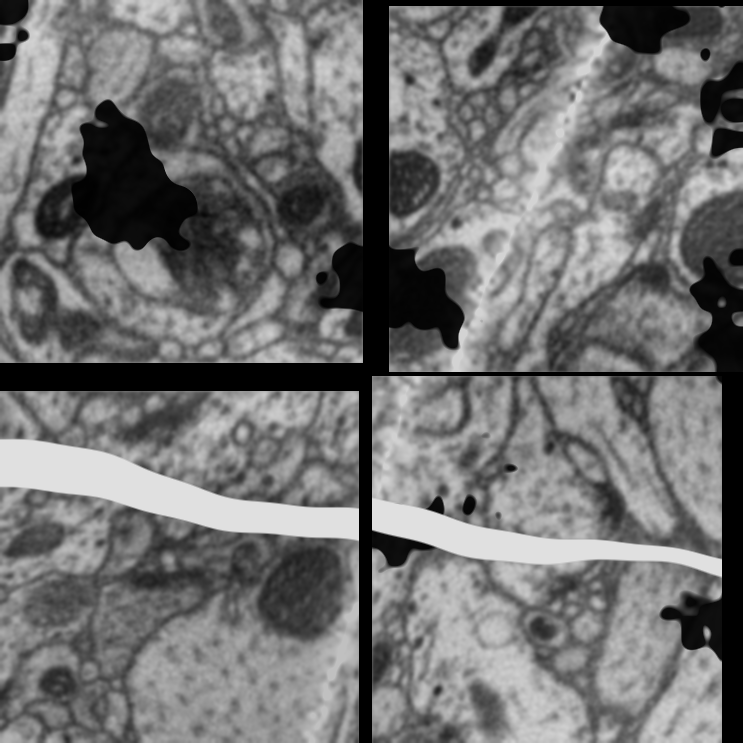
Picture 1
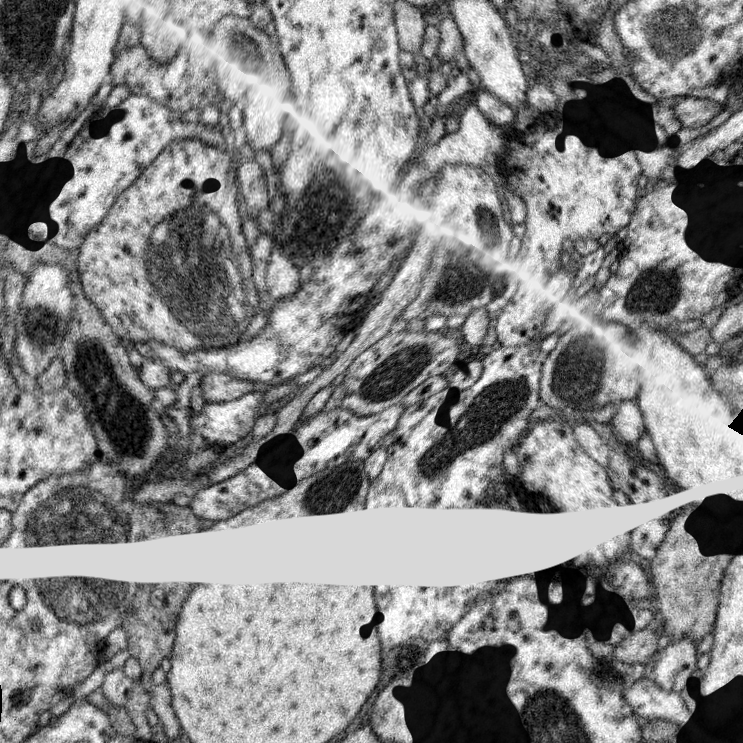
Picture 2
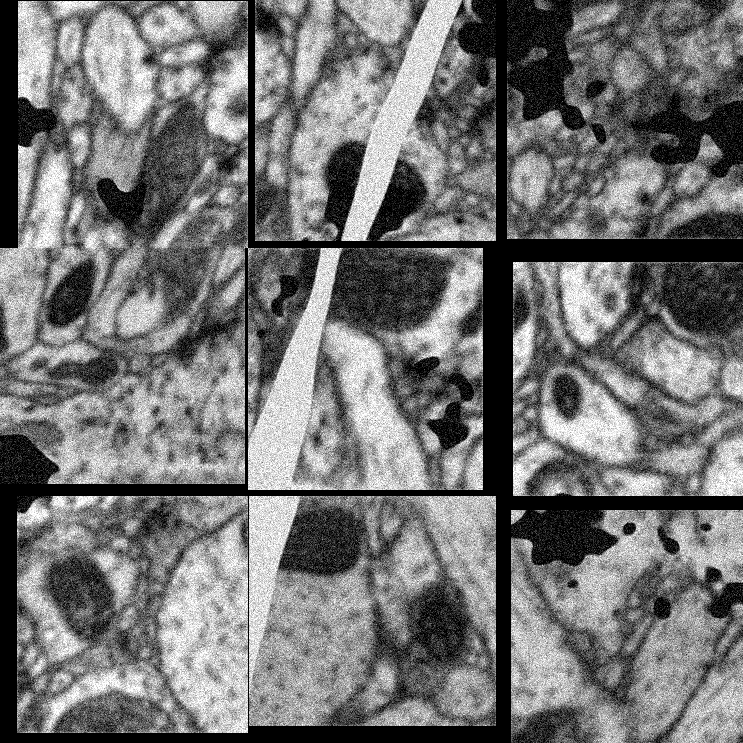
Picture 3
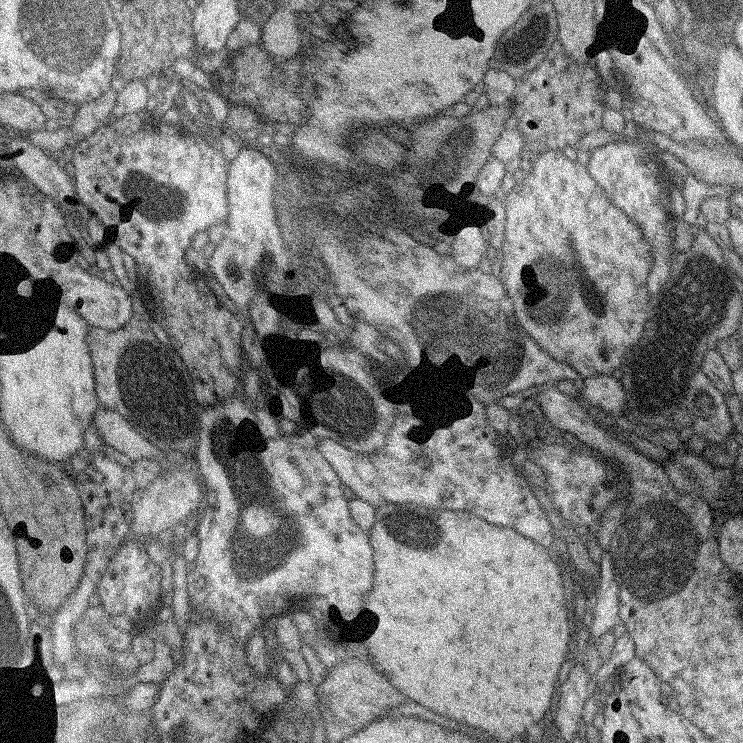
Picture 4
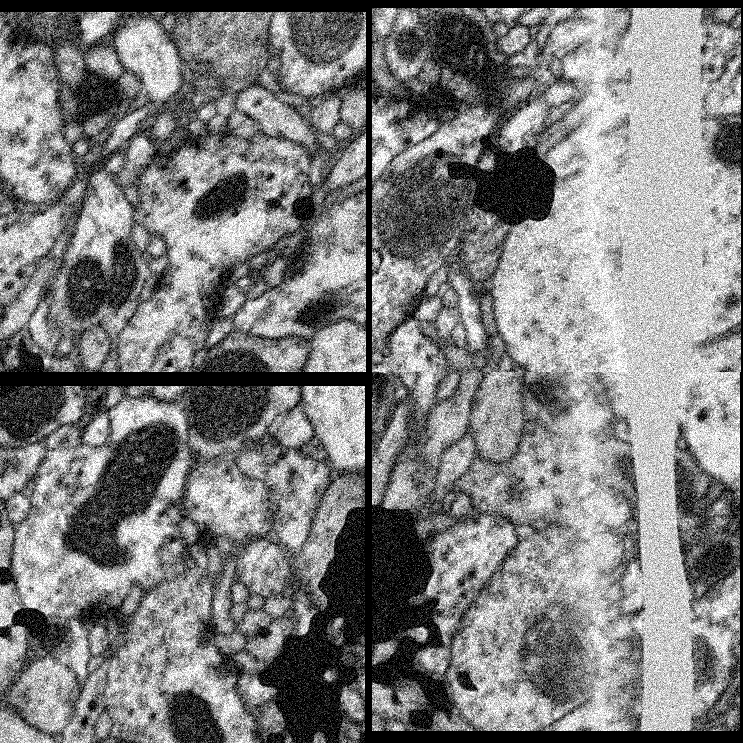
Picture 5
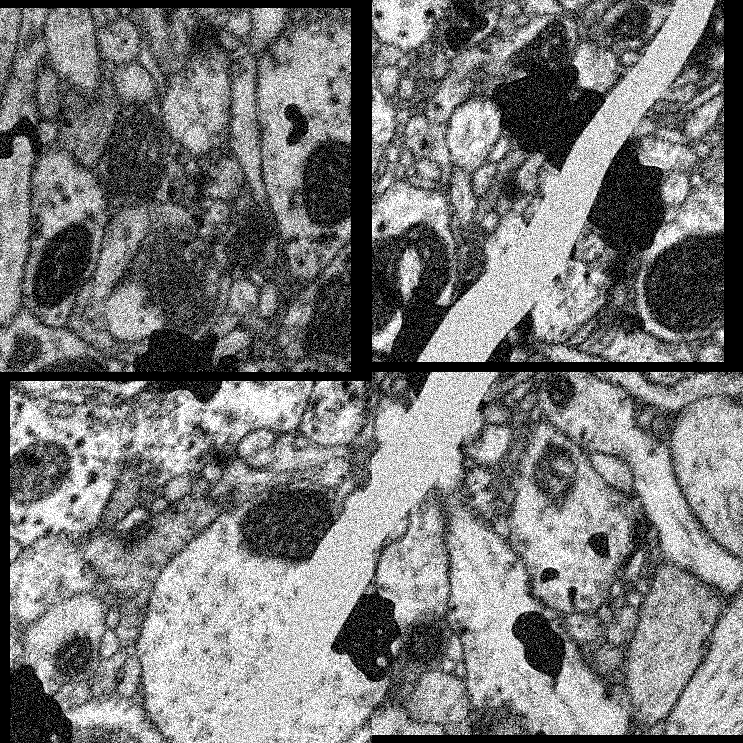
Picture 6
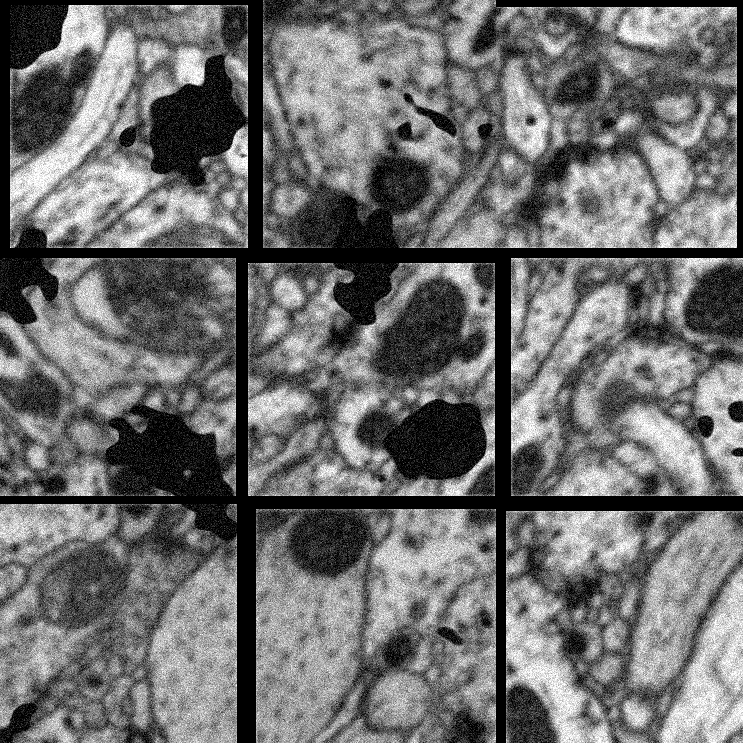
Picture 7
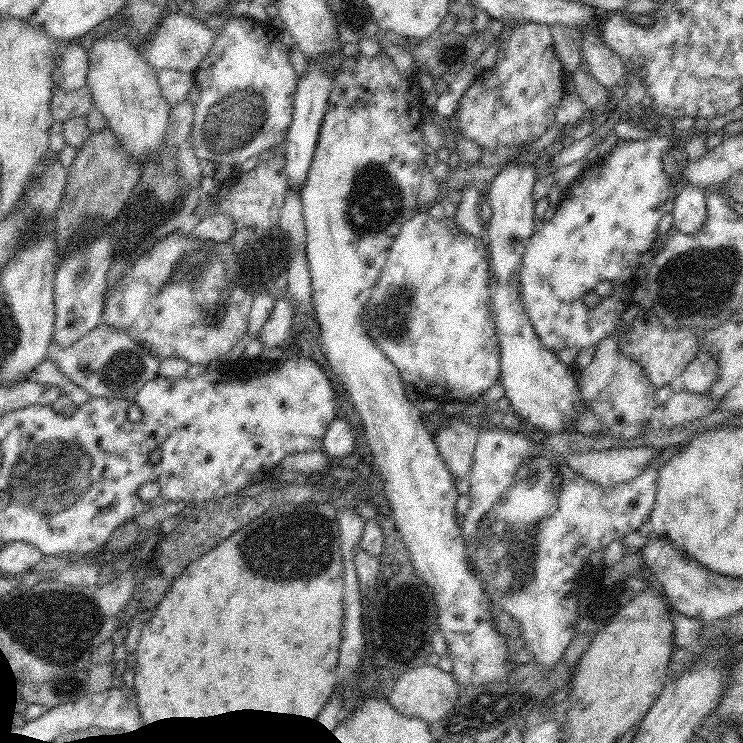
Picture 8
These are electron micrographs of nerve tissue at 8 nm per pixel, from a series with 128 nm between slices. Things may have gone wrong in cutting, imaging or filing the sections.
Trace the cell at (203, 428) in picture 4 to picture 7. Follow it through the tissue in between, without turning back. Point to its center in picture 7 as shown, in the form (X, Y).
(448, 531)

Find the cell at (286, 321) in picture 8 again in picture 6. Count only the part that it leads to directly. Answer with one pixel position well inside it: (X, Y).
(228, 347)

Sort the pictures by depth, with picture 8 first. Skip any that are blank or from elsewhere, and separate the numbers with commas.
8, 3, 6, 1, 7, 2, 5, 4

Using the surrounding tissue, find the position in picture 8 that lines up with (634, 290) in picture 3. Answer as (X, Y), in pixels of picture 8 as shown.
(618, 289)

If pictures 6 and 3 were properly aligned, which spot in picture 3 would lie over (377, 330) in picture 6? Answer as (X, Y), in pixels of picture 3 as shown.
(416, 331)

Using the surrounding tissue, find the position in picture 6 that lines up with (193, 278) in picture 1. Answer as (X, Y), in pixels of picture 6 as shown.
(167, 315)

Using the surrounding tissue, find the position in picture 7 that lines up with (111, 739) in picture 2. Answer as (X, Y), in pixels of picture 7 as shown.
(96, 738)

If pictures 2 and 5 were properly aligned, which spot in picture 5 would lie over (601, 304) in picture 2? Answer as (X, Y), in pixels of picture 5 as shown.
(268, 323)

